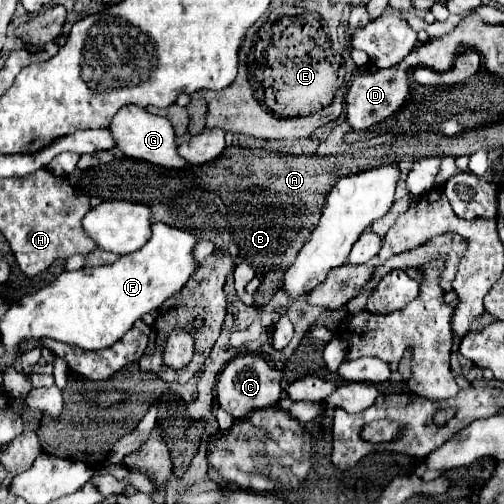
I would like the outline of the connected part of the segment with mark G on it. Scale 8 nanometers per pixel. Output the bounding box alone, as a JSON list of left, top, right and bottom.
[110,105,188,169]

